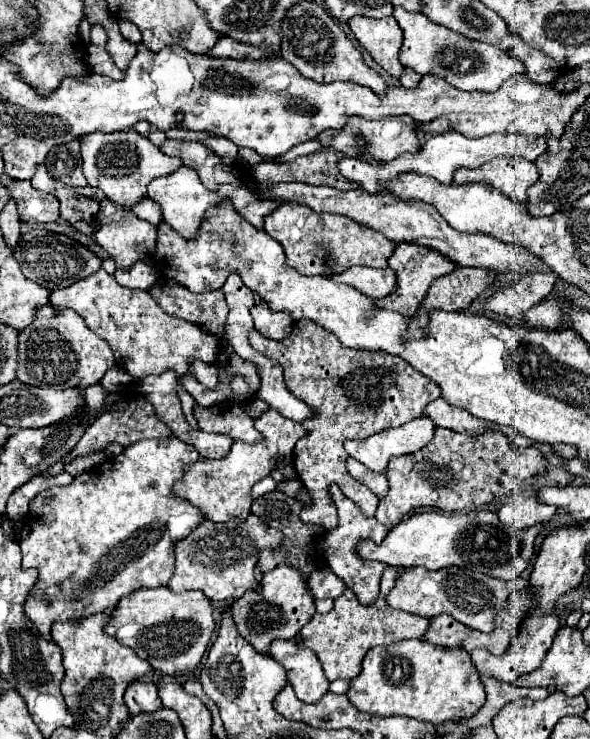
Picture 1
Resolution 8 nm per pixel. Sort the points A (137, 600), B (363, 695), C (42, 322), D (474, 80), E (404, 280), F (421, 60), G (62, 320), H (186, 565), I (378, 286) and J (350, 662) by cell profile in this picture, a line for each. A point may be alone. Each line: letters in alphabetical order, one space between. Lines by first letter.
A
B
C G
D F
E
H
I
J

